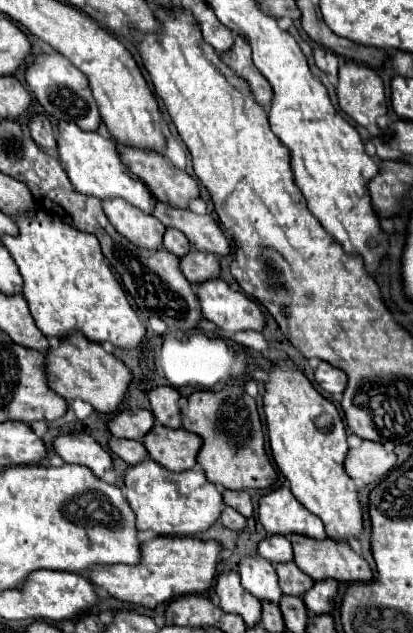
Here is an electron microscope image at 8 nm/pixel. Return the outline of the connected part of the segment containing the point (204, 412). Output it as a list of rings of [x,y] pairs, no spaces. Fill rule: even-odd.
[[[227,386],[221,392],[201,390],[191,394],[187,406],[183,406],[183,428],[203,438],[197,462],[209,482],[221,484],[227,490],[265,490],[277,484],[277,472],[265,452],[257,404],[241,386]]]

